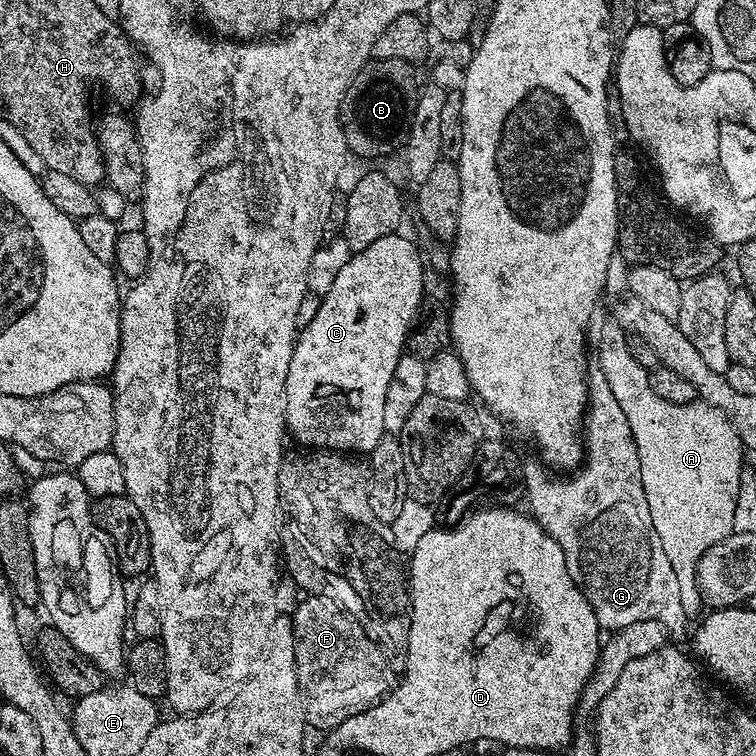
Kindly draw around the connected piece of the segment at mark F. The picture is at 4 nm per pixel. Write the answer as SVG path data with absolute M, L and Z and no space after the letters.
M305 595L304 601L296 608L296 613L291 613L290 619L292 622L292 633L294 634L294 662L296 663L296 673L298 674L298 690L300 691L300 711L303 712L305 721L309 725L312 724L316 728L324 728L323 730L331 730L337 728L342 722L346 722L346 718L354 718L354 714L358 714L362 710L371 708L380 700L384 699L394 687L394 673L388 664L388 659L384 651L377 646L366 634L363 623L359 619L357 621L351 616L341 605L337 604L335 600L330 598Z

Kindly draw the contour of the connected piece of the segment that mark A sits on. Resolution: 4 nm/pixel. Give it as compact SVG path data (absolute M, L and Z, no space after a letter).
M609 322L601 330L594 352L600 355L599 372L606 374L606 382L610 382L618 406L626 414L626 422L630 422L630 434L634 434L634 446L638 446L642 490L646 490L650 522L654 522L654 534L658 534L662 550L666 550L666 558L674 566L682 610L685 617L699 617L702 601L696 585L698 562L710 546L733 533L734 508L742 479L740 463L746 457L740 436L730 421L709 404L675 404L658 398L650 390L649 369L638 366L630 358L626 333L619 324Z

